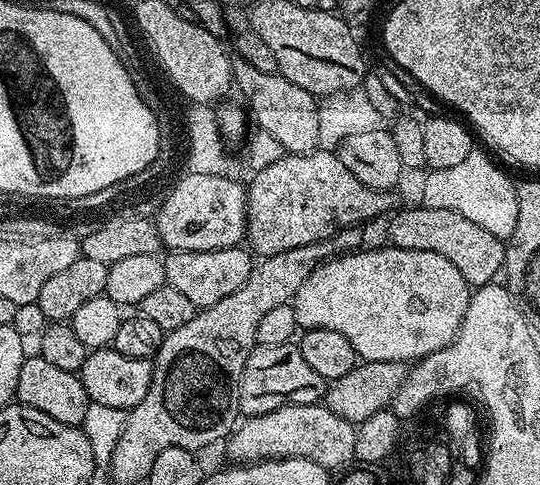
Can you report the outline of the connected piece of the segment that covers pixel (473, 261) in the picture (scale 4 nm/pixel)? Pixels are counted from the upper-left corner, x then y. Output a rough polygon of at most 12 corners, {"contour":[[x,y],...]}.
{"contour":[[416,204],[396,209],[390,245],[445,256],[472,288],[496,281],[504,239]]}

